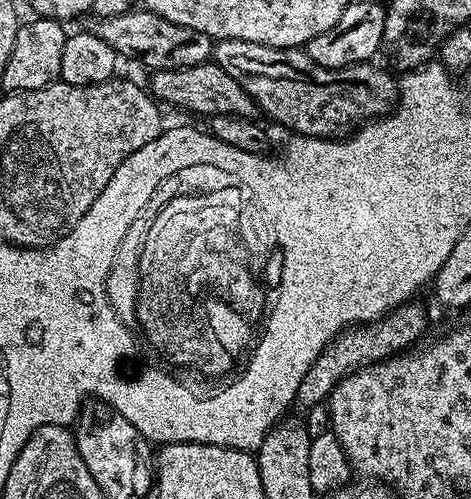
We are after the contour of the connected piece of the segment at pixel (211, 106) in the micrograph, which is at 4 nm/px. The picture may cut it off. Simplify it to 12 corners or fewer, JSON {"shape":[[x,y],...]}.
{"shape":[[210,61],[154,71],[148,90],[204,117],[258,118],[251,93]]}

